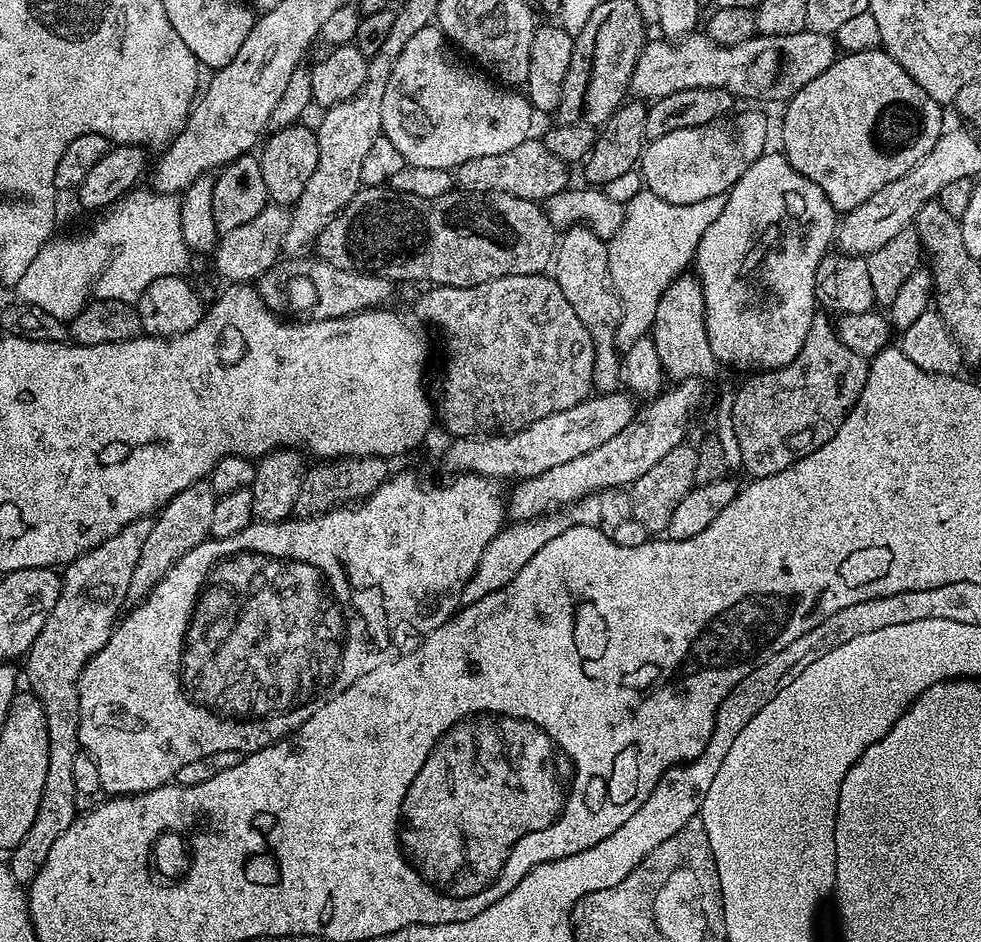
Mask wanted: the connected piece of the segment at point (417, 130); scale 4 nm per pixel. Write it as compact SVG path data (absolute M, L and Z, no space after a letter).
M429 26L418 30L418 34L414 34L414 38L410 38L410 42L406 42L402 54L398 54L398 58L394 62L392 73L390 74L390 82L386 82L386 94L382 98L382 134L386 138L390 138L390 142L394 142L394 146L398 146L398 150L402 153L405 164L434 166L435 168L455 170L460 164L470 158L505 154L508 150L514 149L514 146L519 146L522 142L526 142L533 135L532 116L534 116L534 109L527 95L520 90L505 90L495 79L489 78L479 71L476 71L477 73L471 72L466 65L459 64L459 62L452 57L451 51L453 52L453 49L450 47L450 41L448 37L445 36L444 31L440 29L439 26Z

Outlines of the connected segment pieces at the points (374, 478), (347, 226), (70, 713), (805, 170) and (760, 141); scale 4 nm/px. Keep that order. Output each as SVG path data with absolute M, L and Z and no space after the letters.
M341 456L335 460L320 462L317 468L309 467L300 482L295 515L300 518L320 516L335 508L351 506L365 500L378 486L388 481L389 461L383 456Z
M390 186L378 188L361 187L360 191L350 198L350 202L341 212L329 222L318 234L314 245L314 252L319 259L326 261L330 266L338 266L338 270L350 270L351 272L365 272L371 276L381 276L393 282L399 280L417 280L423 286L443 286L446 288L465 288L466 286L478 286L482 282L490 282L494 278L506 278L518 274L534 274L539 276L549 271L553 263L558 247L558 229L552 224L545 209L535 200L523 200L520 197L512 197L502 192L467 192L453 190L441 194L439 198L418 198L418 194L402 194L395 192Z
M151 519L135 520L122 530L118 530L114 538L106 538L106 542L94 546L86 554L71 560L60 576L58 602L54 602L54 610L50 610L46 618L46 626L38 630L38 638L34 638L34 642L27 650L27 687L36 695L38 702L42 702L42 710L46 714L46 734L50 738L50 766L46 766L46 786L42 786L42 802L38 802L38 814L34 814L34 823L30 826L26 838L22 838L22 842L18 842L18 846L11 849L9 856L12 857L7 857L6 860L9 870L12 871L12 879L21 886L31 884L38 870L42 870L42 862L46 862L46 854L50 854L50 846L54 846L60 835L76 821L78 809L74 802L73 763L74 754L82 750L78 738L80 675L86 662L90 662L90 658L98 654L98 650L102 650L102 646L106 646L106 642L112 637L112 629L116 627L118 617L121 615L120 607L123 606L124 600L129 599L130 578L134 574L134 566L138 566L138 554L142 554L142 542L150 538L151 529Z
M880 48L841 55L825 72L818 74L814 82L806 82L806 86L787 101L785 108L788 109L784 112L783 155L794 170L817 184L840 214L862 206L862 202L878 194L882 186L918 166L918 162L934 150L934 142L938 142L946 130L945 109L894 62L890 53Z
M746 110L731 125L724 123L728 122L683 127L649 141L638 165L645 189L672 204L692 204L710 196L725 195L750 165L765 155L768 120L758 110Z

